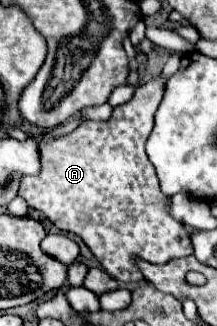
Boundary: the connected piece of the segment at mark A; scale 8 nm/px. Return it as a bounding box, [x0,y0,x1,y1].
[18,77,192,281]

